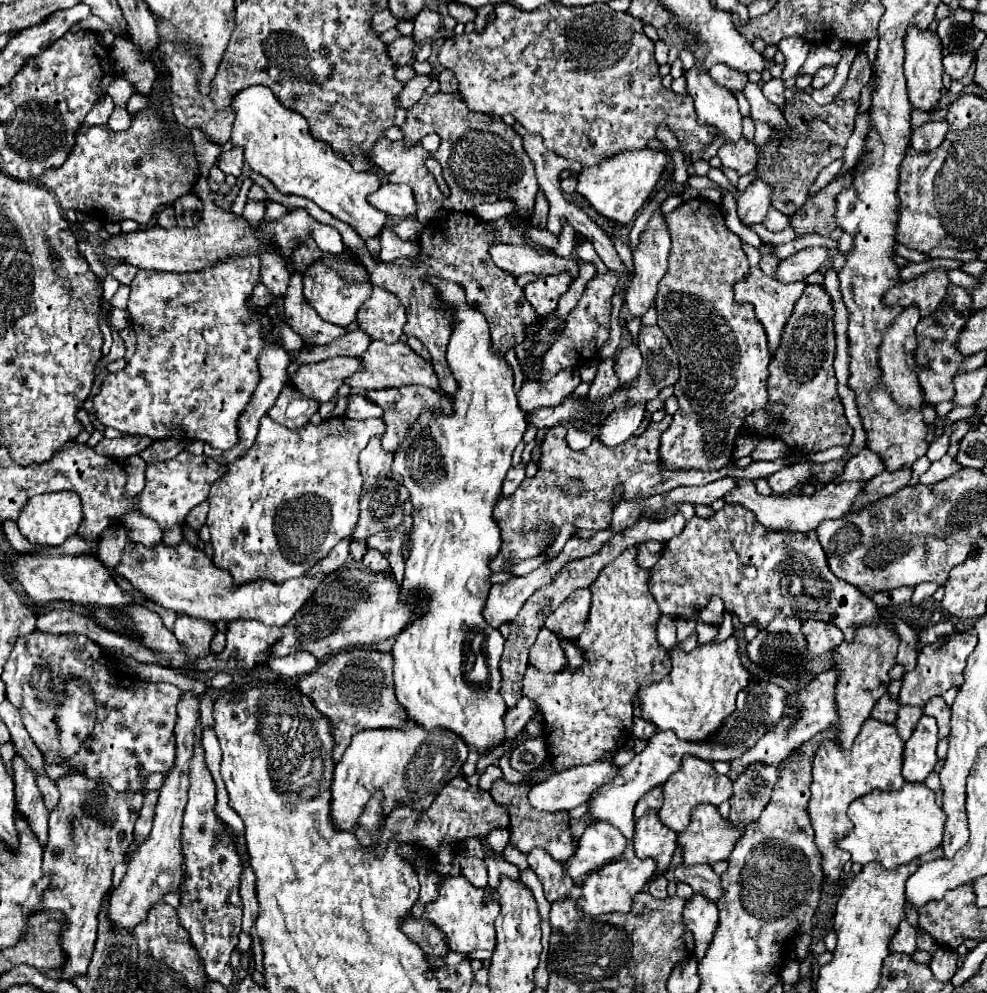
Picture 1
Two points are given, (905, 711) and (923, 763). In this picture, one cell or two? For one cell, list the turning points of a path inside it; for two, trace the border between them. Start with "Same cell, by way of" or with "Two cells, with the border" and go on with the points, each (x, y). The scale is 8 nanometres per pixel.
Two cells, with the border (905, 740), (908, 740), (912, 736), (912, 733), (914, 732), (914, 729), (916, 728), (918, 721), (920, 721), (920, 719), (925, 714)

